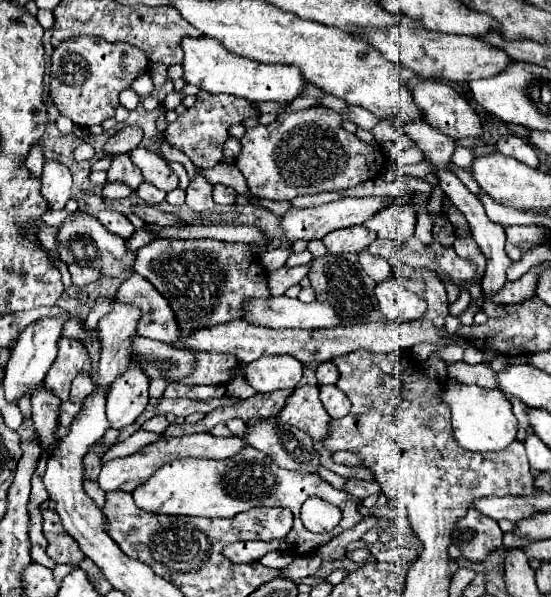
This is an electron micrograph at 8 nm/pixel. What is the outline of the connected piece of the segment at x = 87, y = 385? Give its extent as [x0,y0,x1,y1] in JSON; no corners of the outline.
[70,374,96,402]

